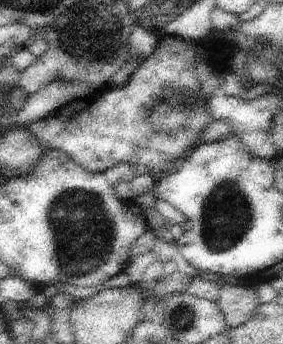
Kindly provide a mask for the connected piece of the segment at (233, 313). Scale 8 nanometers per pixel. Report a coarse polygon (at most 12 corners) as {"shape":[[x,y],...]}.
{"shape":[[223,281],[217,305],[228,328],[249,321],[260,306],[255,285]]}

